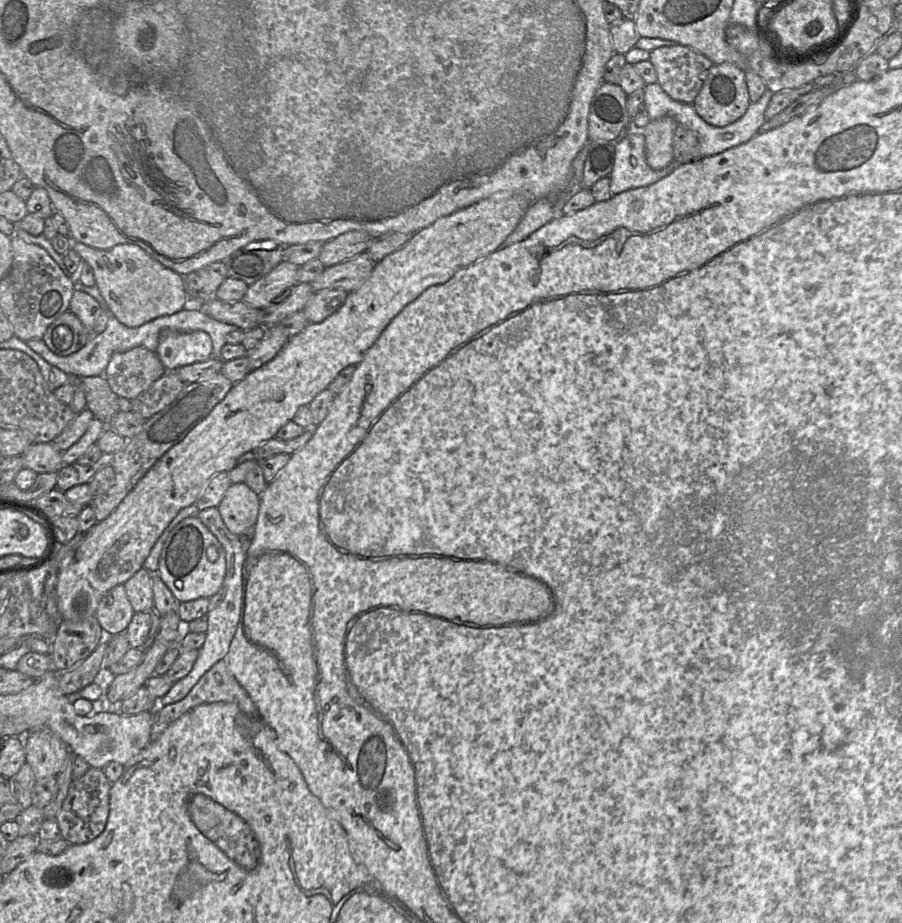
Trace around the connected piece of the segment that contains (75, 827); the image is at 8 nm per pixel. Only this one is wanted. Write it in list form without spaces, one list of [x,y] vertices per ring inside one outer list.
[[[89,767],[83,776],[72,780],[56,817],[63,839],[70,844],[83,844],[92,841],[103,832],[110,811],[111,785],[103,769],[95,767]]]

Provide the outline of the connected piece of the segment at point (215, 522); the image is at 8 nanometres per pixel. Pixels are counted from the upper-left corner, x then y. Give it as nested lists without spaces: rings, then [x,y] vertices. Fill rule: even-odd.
[[[211,507],[199,511],[197,517],[219,540],[225,550],[226,573],[223,584],[216,594],[209,598],[208,628],[206,639],[199,649],[198,658],[188,675],[173,684],[168,693],[159,699],[160,706],[166,706],[184,699],[200,678],[218,661],[225,659],[228,654],[231,641],[235,635],[241,607],[243,604],[243,565],[246,559],[245,540],[231,533],[221,518],[218,507]]]

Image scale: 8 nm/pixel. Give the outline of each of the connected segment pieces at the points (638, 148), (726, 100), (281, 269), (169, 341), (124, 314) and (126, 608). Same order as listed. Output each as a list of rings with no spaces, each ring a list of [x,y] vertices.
[[[630,128],[615,142],[615,161],[609,175],[612,196],[628,190],[650,186],[668,176],[677,163],[663,170],[654,170],[646,162],[645,140],[642,131]]]
[[[730,63],[714,64],[708,70],[703,86],[692,105],[697,114],[712,126],[725,127],[737,121],[750,105],[745,72]]]
[[[282,261],[262,279],[251,284],[242,301],[257,309],[268,307],[277,297],[298,283],[297,270],[297,265]]]
[[[173,329],[161,331],[156,354],[166,371],[205,362],[212,358],[211,337],[204,331],[179,332]]]
[[[72,242],[71,249],[92,268],[98,290],[109,309],[125,326],[137,328],[190,305],[183,276],[165,267],[136,245],[120,244],[109,250],[99,250]]]
[[[118,584],[103,596],[95,617],[105,631],[110,635],[116,635],[126,631],[134,613],[124,584]]]

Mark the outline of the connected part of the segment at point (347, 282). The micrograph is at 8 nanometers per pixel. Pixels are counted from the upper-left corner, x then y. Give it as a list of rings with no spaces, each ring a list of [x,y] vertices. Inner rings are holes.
[[[364,252],[325,268],[310,284],[315,292],[324,289],[343,289],[350,293],[369,279],[375,264],[370,255]]]

